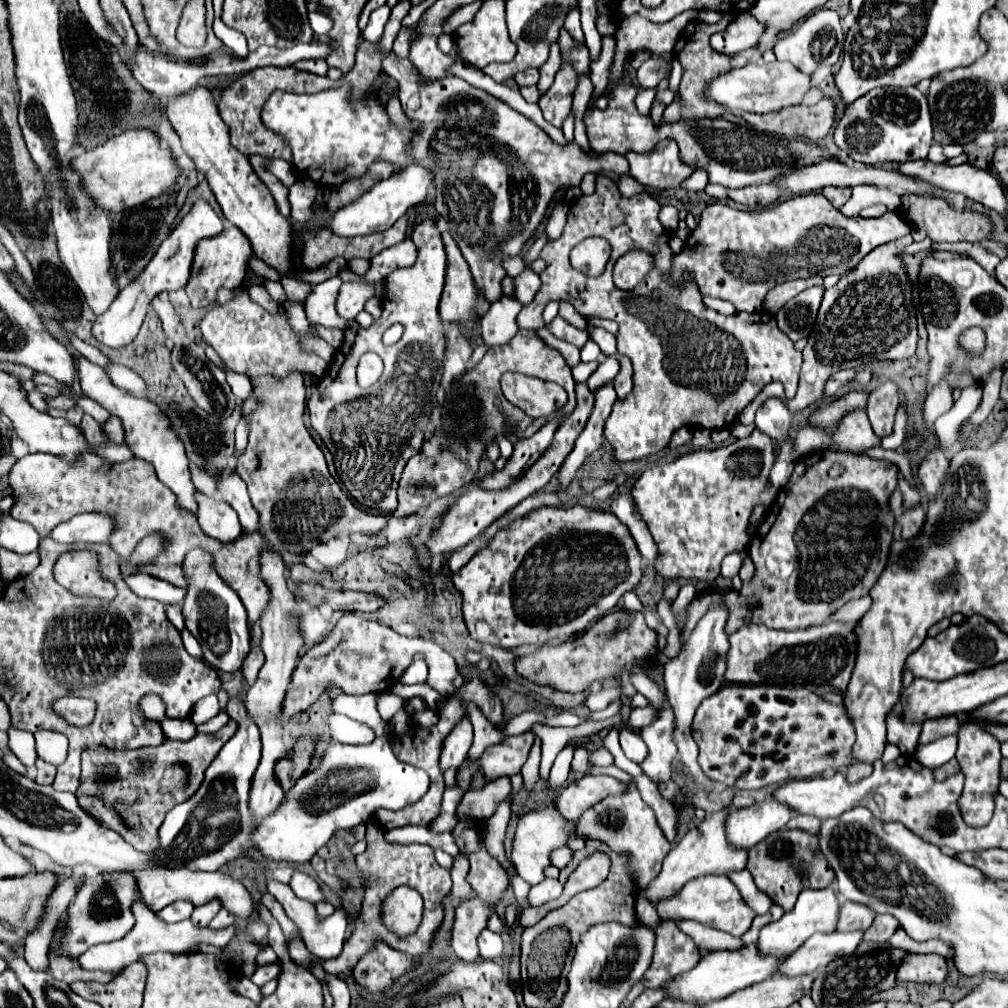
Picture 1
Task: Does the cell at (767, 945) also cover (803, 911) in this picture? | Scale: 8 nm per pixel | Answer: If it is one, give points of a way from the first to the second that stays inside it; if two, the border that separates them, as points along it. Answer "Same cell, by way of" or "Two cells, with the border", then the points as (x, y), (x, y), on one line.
Same cell, by way of (795, 931)

